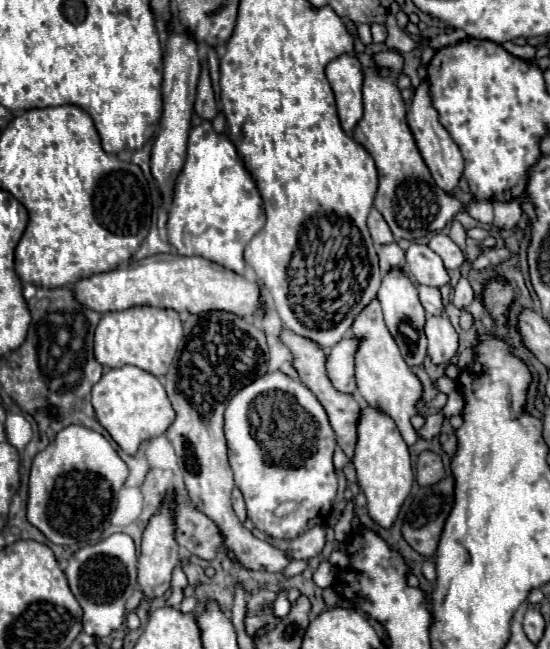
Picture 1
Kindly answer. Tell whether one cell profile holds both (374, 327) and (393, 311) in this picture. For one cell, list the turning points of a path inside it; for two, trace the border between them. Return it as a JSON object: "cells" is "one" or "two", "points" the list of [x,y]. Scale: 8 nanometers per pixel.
{"cells":"two","points":[[377,297],[381,304],[384,322],[390,334],[394,337],[404,362],[412,369]]}

